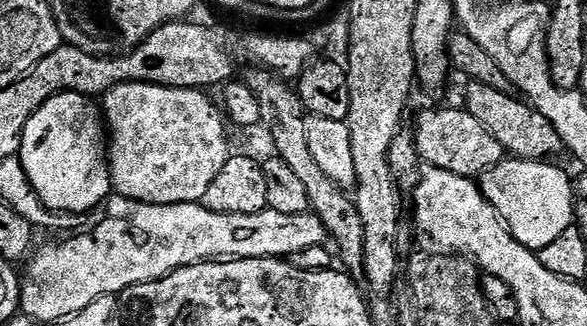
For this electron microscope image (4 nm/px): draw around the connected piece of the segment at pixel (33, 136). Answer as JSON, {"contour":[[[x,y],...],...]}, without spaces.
{"contour":[[[68,91],[49,98],[29,119],[17,156],[30,185],[50,210],[85,215],[112,192],[105,118],[86,93]]]}

